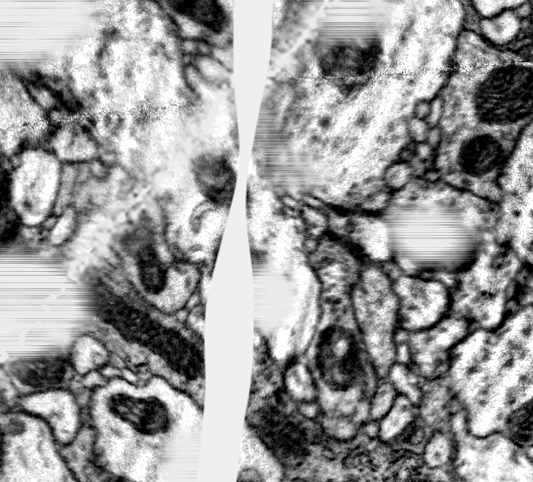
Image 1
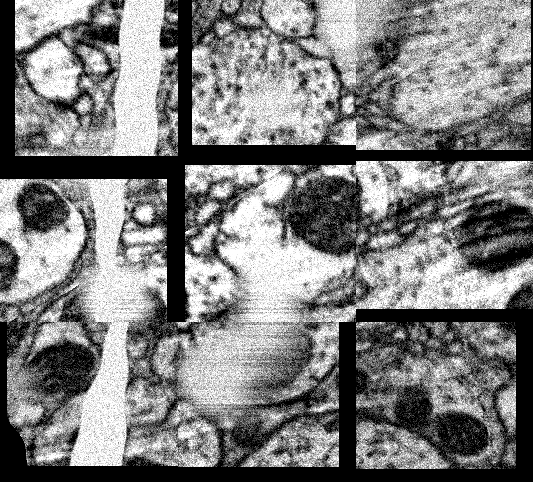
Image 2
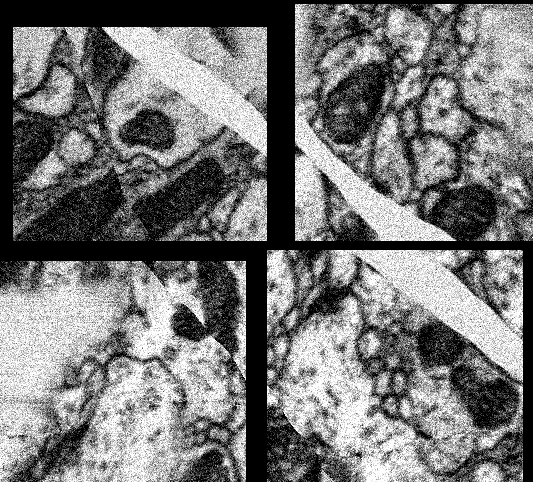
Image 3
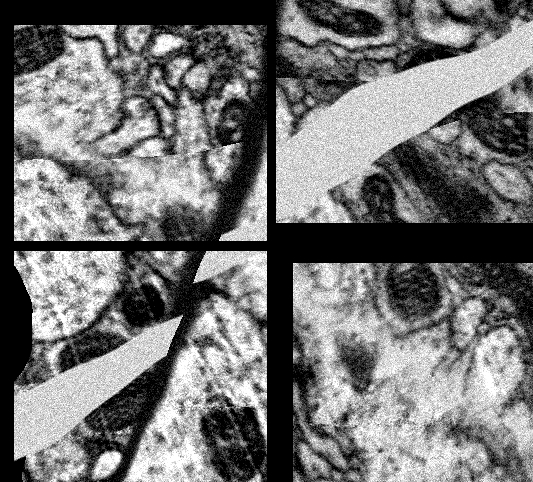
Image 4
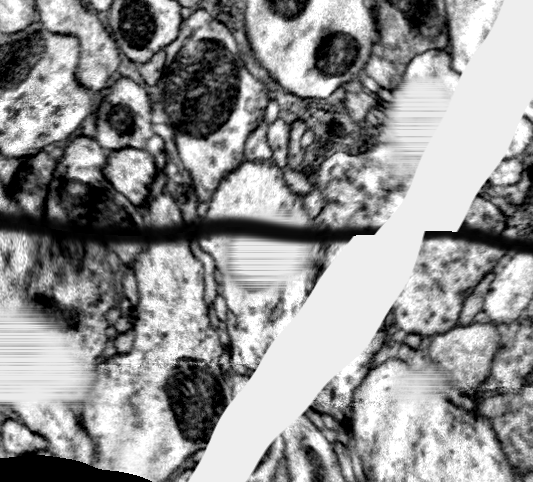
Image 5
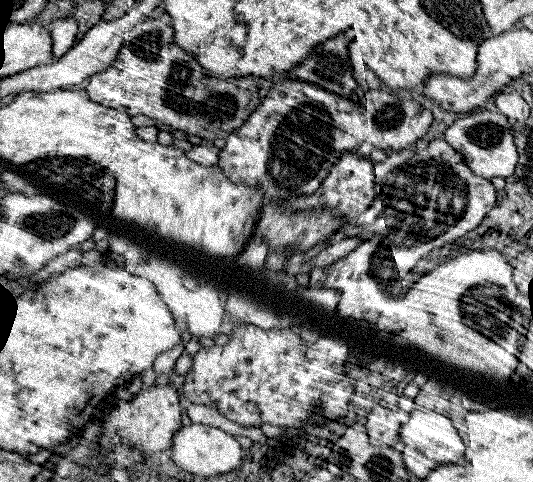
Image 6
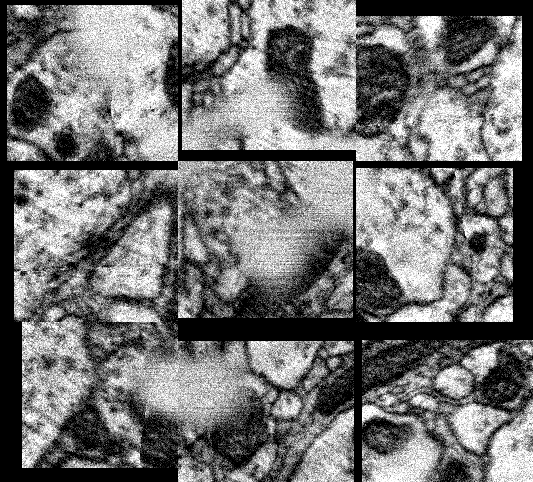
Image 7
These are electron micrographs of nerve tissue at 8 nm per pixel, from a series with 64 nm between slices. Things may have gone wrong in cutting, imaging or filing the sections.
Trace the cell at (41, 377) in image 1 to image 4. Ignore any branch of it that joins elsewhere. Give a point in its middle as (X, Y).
(496, 122)

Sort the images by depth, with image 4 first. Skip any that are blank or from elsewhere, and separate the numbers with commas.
4, 1, 3, 7, 6, 5, 2

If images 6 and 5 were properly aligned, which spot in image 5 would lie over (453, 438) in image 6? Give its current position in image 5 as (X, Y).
(427, 56)

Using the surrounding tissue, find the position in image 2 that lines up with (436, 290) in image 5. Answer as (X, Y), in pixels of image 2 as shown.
(304, 87)

